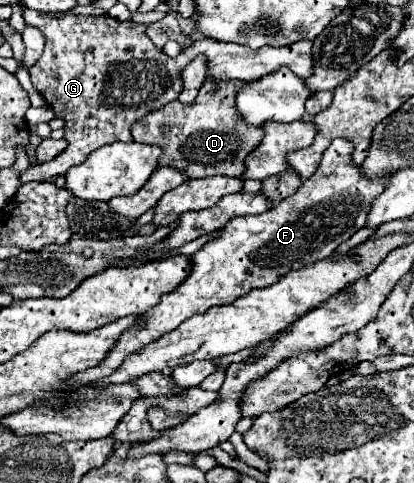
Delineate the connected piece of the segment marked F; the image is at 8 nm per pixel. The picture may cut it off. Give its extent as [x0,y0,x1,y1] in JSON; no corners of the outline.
[72,139,390,385]

